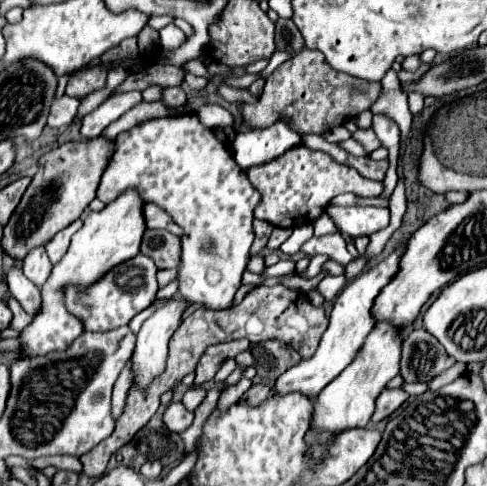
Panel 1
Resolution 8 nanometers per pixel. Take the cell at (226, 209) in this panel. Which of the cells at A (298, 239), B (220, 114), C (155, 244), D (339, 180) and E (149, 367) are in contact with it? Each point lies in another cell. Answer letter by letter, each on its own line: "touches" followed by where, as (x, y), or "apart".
A: apart
B: touches (201, 122)
C: touches (180, 253)
D: touches (257, 192)
E: touches (184, 298)

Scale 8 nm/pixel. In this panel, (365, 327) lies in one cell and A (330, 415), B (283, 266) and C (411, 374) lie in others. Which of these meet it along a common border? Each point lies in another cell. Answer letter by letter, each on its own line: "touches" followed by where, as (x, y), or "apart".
A: touches (349, 363)
B: apart
C: apart

